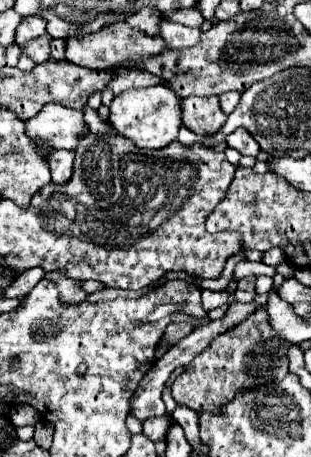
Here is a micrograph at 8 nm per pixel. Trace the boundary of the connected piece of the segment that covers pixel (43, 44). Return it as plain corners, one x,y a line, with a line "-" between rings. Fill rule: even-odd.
46,33
46,36
40,36
40,38
32,40
30,44
22,46
20,50
26,52
28,56
32,56
32,60
34,60
36,64
44,64
44,62
50,60
50,40
52,40
52,38

